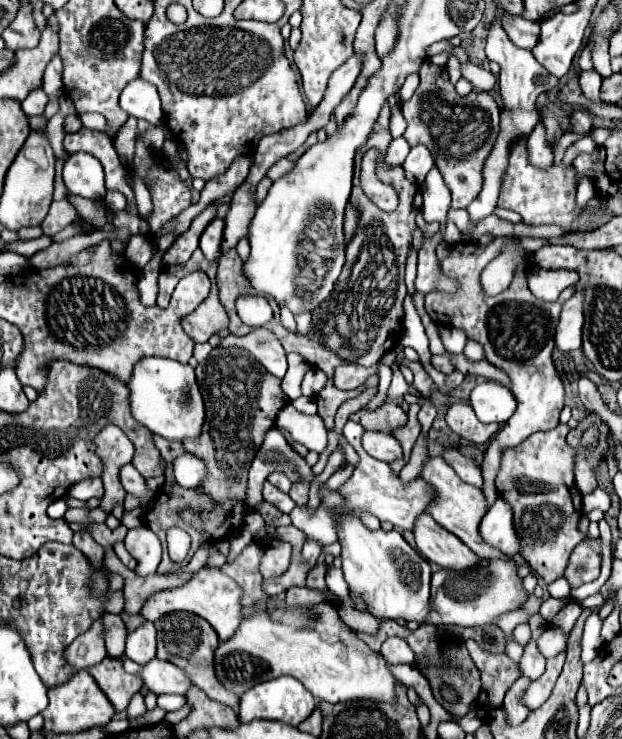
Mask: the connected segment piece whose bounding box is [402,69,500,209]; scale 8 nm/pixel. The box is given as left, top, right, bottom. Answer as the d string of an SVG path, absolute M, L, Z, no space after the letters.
M446 69L420 71L420 87L408 103L402 103L402 115L408 121L406 141L410 145L426 143L430 147L436 167L452 191L452 209L466 209L484 185L482 169L500 133L500 109L492 95L470 93L460 97Z

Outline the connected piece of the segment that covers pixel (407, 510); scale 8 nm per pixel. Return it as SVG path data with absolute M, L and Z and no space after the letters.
M348 421L344 425L344 429L342 429L342 433L348 439L348 443L360 455L360 463L354 469L352 477L338 489L340 497L346 501L344 507L346 507L346 511L350 511L354 515L360 515L362 511L368 511L374 517L378 517L380 521L390 521L394 527L400 527L400 529L408 529L410 531L414 519L422 511L426 511L426 499L430 499L430 495L426 495L426 485L424 483L418 483L418 479L404 485L404 483L400 483L398 475L394 475L390 471L390 465L388 463L378 461L378 459L372 459L370 455L366 455L366 451L362 451L362 443L360 443L362 431L364 431L364 427L360 423L354 423L354 421Z

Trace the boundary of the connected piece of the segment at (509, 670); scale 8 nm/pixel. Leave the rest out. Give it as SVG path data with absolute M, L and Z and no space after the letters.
M466 641L470 657L482 675L482 691L478 697L480 705L494 709L502 703L504 693L520 677L520 669L504 653L490 653L482 649L476 641Z

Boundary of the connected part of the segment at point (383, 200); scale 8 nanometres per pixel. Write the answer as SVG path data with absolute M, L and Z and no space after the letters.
M368 149L362 157L362 173L360 173L360 183L364 193L380 207L383 211L393 211L398 206L398 194L396 190L387 184L382 183L376 177L376 161L378 161L378 151Z

